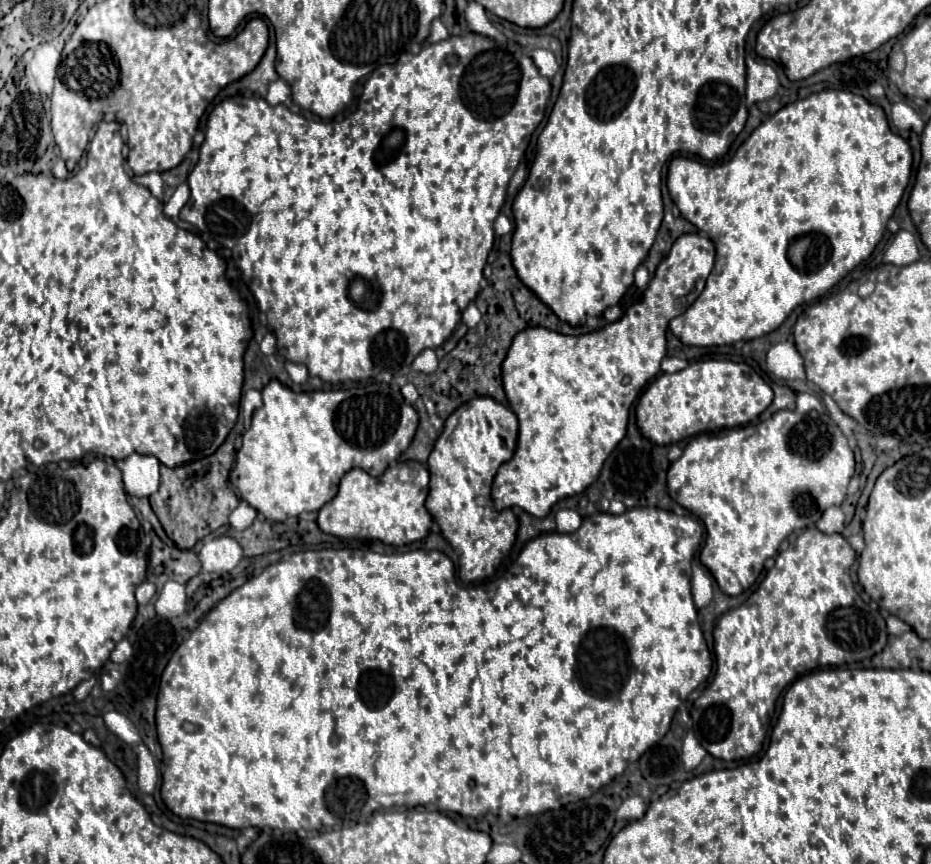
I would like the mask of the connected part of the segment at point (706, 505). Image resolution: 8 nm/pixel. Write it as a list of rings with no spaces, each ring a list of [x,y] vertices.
[[[777,411],[771,419],[767,421],[759,421],[757,425],[745,425],[745,427],[735,427],[735,429],[721,429],[717,433],[703,433],[703,435],[697,435],[691,439],[691,443],[685,447],[683,455],[671,463],[669,467],[669,473],[667,473],[667,487],[669,487],[669,495],[681,503],[685,509],[689,509],[693,515],[697,515],[705,527],[707,527],[707,541],[705,541],[705,547],[701,549],[701,563],[711,571],[711,575],[715,577],[717,585],[721,587],[723,593],[727,595],[741,595],[745,589],[749,589],[757,577],[761,575],[763,571],[763,565],[769,557],[775,557],[777,555],[777,549],[779,545],[793,533],[793,531],[799,531],[799,529],[811,529],[815,527],[815,523],[821,519],[821,513],[827,509],[827,507],[833,507],[833,505],[841,505],[845,495],[847,495],[847,485],[851,481],[855,473],[855,457],[853,457],[853,449],[849,447],[849,441],[847,437],[841,433],[841,429],[827,417],[827,413],[805,413],[805,415],[799,415],[795,411]]]

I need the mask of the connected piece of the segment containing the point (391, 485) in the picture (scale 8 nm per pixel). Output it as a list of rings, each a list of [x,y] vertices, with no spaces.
[[[407,462],[400,466],[400,470],[389,467],[381,479],[367,475],[363,469],[345,473],[337,497],[319,511],[317,523],[321,531],[343,539],[377,539],[387,545],[407,545],[423,539],[433,525],[433,517],[425,507],[429,495],[429,471],[421,463],[413,463],[411,469],[411,481],[407,481]]]

